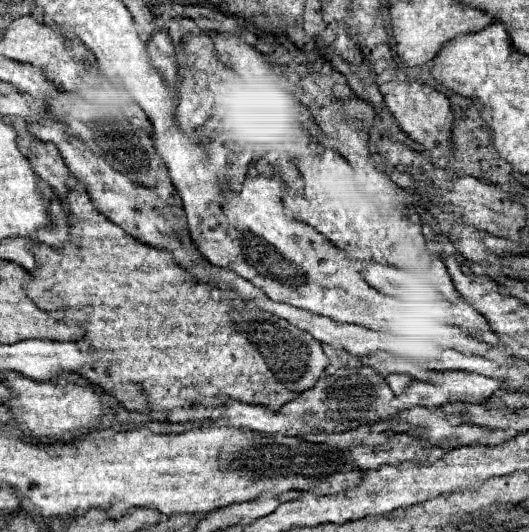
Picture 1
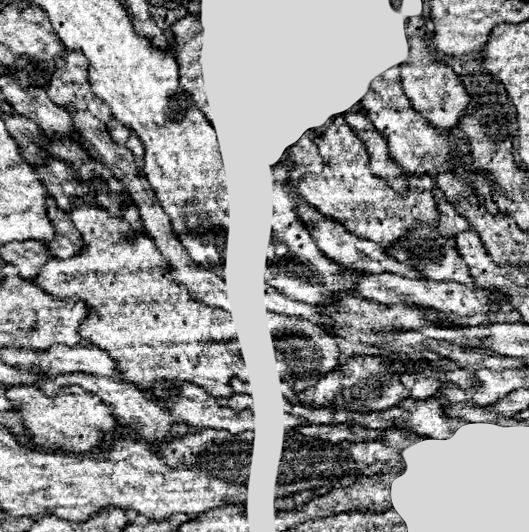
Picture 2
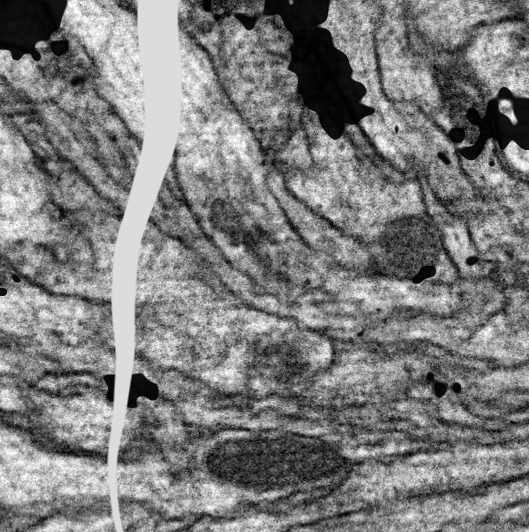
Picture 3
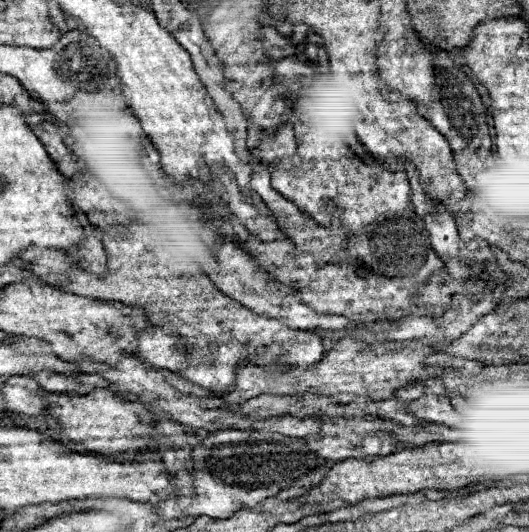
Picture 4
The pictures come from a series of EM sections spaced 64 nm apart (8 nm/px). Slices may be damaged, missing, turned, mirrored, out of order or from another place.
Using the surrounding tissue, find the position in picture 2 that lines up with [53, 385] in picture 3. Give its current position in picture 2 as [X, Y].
[49, 386]

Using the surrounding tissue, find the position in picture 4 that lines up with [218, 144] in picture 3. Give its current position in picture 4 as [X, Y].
[202, 144]

